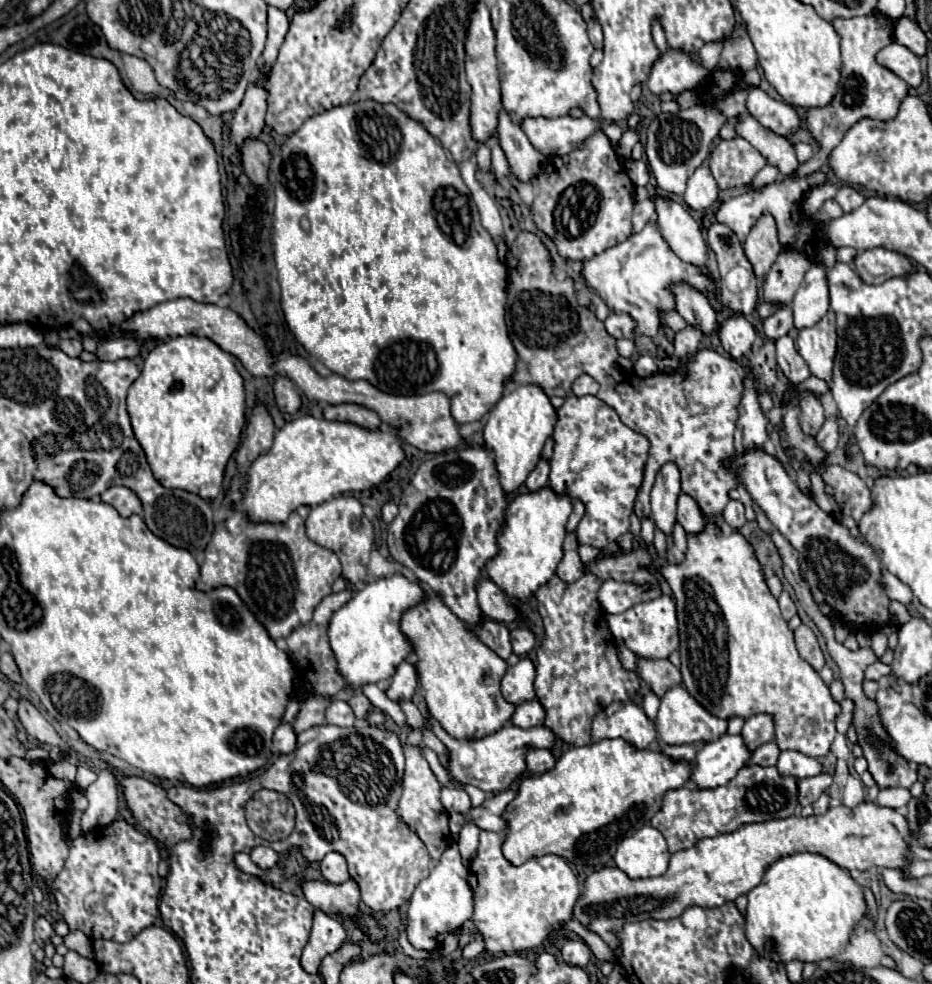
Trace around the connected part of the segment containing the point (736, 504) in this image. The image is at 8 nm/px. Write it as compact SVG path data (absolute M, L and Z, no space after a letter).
M731 500L725 510L723 510L723 518L729 526L733 526L735 530L739 530L747 520L745 520L745 506L739 500Z

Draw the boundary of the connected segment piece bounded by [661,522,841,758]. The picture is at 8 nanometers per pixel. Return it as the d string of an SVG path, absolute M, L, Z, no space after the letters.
M707 522L705 530L687 536L685 560L661 568L661 574L677 600L681 632L679 654L683 664L683 684L689 694L719 718L749 718L753 714L769 712L775 716L775 742L781 750L799 750L815 758L825 756L837 734L835 718L841 712L841 706L833 700L829 686L821 682L819 674L799 658L793 632L781 618L777 598L769 592L761 566L753 554L753 546L745 536L739 532L723 534L721 528Z

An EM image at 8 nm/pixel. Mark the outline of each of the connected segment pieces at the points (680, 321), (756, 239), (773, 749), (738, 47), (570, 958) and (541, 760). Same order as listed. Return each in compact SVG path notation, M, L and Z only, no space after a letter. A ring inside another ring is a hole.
M667 312L667 314L663 316L663 324L665 324L665 326L669 326L673 332L683 330L683 328L687 326L685 318L681 318L681 314L677 314L677 312Z
M763 214L757 220L757 224L749 232L743 248L745 248L749 262L753 264L755 276L759 280L763 280L765 274L769 272L771 264L777 260L777 256L781 252L781 244L777 238L777 224L771 214Z
M771 740L771 742L767 742L765 746L759 746L759 748L753 752L753 756L751 756L749 764L759 764L759 766L773 766L773 764L777 762L779 754L781 754L781 750L777 750L777 744Z
M737 26L731 38L723 42L721 62L717 68L733 68L733 70L753 70L757 68L757 54L753 50L753 44L745 32L745 26Z
M569 940L561 948L561 956L567 964L585 966L591 960L591 950L583 940Z
M529 750L527 754L527 770L533 774L545 774L555 766L555 756L549 750Z

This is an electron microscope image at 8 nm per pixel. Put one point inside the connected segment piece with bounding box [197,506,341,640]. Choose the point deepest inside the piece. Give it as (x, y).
(281, 575)

